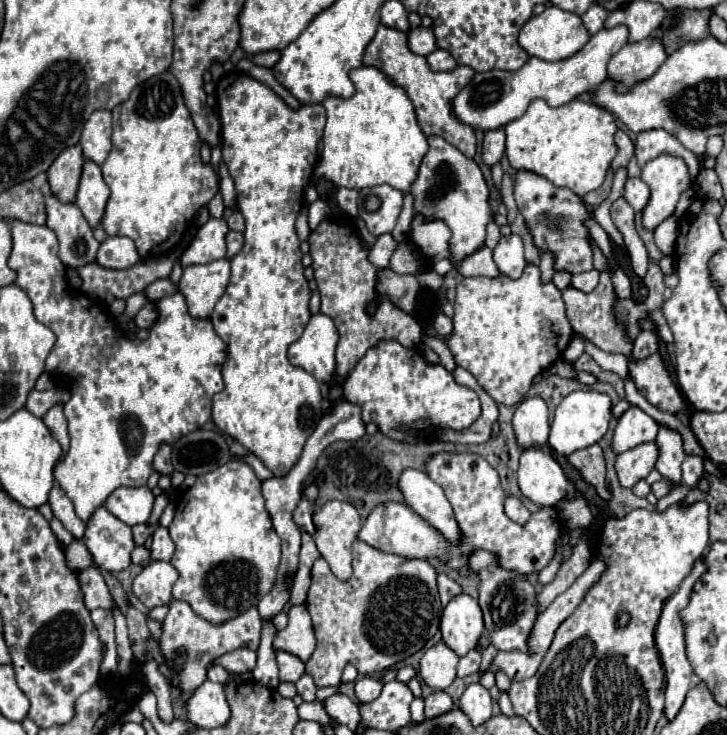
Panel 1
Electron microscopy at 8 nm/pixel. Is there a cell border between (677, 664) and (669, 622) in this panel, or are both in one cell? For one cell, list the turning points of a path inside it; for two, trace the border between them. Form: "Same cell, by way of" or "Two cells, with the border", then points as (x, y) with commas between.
Same cell, by way of (666, 659)

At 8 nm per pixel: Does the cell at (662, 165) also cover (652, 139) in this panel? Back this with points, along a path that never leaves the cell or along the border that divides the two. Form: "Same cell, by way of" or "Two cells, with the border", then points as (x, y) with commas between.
Two cells, with the border (642, 169), (649, 160), (656, 158), (659, 154), (677, 155), (687, 163), (692, 183), (694, 184)

